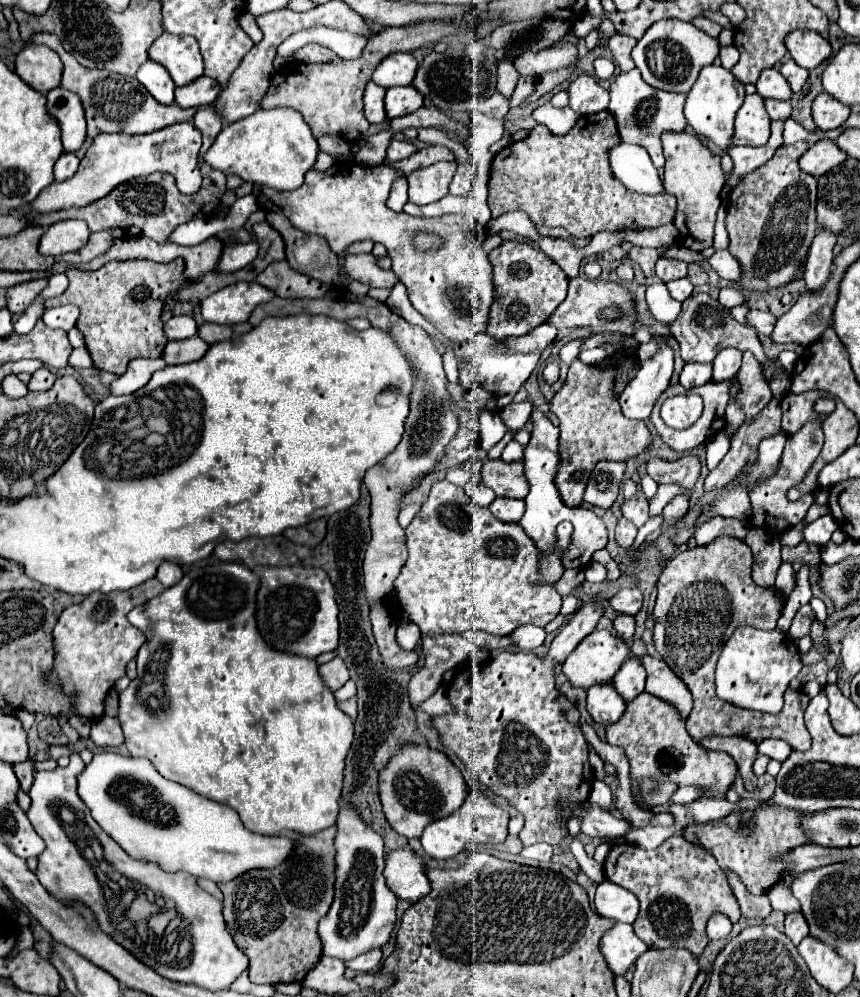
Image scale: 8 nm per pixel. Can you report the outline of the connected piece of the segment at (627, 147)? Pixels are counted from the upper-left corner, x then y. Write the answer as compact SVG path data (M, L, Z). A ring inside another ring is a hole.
M619 144L609 154L611 170L615 178L631 192L639 194L663 194L663 182L651 164L647 152L633 144Z

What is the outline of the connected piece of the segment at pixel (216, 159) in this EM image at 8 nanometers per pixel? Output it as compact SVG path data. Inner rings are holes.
M275 108L275 110L257 110L255 114L241 118L239 122L225 124L223 132L219 132L217 140L205 152L203 160L211 168L221 170L227 176L235 174L251 184L259 184L259 186L267 186L267 188L275 188L275 190L295 190L303 184L305 172L313 168L317 154L319 154L317 140L313 136L311 128L307 126L307 122L303 120L303 116L299 116L299 112L291 112L289 108Z

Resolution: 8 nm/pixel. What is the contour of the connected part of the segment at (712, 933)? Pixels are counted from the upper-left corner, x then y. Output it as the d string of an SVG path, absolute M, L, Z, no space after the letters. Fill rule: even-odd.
M713 914L707 922L709 940L725 940L733 930L733 922L725 914Z

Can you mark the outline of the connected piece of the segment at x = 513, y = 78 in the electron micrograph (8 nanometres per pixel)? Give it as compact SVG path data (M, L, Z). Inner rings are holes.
M499 60L497 68L499 68L499 70L497 70L497 90L499 90L503 96L511 98L513 88L515 88L515 84L517 84L517 80L519 80L519 72L517 72L513 60Z

